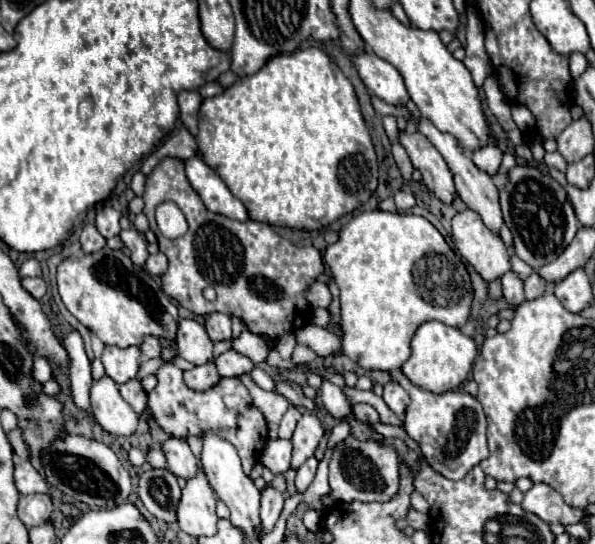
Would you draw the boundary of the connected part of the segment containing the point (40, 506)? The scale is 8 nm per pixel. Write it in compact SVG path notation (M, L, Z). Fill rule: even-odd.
M27 494L21 496L17 504L17 514L27 528L45 524L51 518L51 512L53 512L53 502L49 494Z

